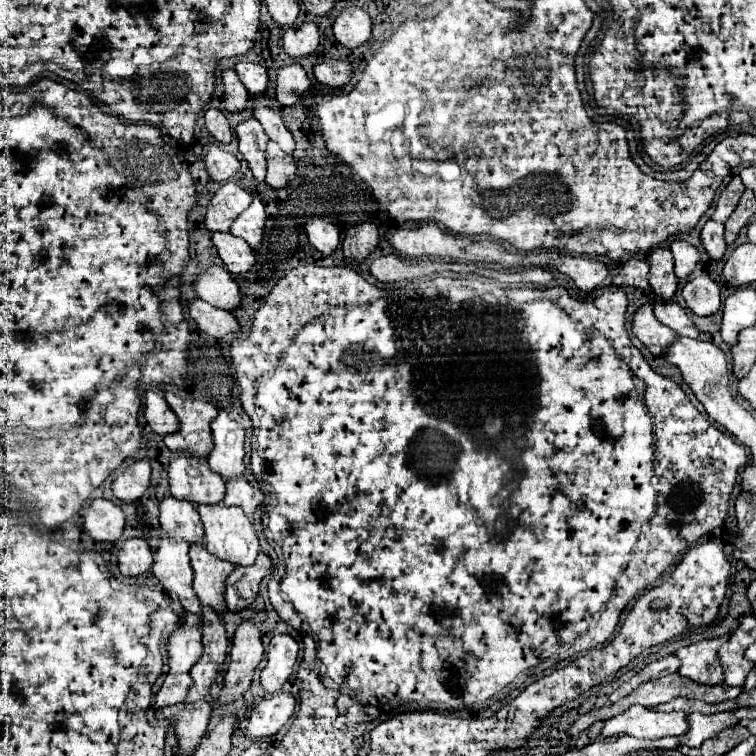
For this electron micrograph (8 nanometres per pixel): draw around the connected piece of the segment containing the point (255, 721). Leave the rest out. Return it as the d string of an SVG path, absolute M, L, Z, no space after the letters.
M280 690L276 694L270 694L268 698L264 698L254 706L252 716L248 720L246 736L250 740L262 736L274 736L294 714L294 708L296 708L296 700L290 692Z

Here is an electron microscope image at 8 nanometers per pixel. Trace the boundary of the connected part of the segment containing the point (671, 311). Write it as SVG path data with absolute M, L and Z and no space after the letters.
M658 302L658 304L654 304L654 314L664 326L676 330L680 336L700 338L700 330L692 322L692 318L676 302Z

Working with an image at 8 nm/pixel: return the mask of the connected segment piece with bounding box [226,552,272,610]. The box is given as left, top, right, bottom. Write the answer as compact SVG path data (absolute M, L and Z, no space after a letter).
M260 552L250 568L234 568L226 578L226 604L230 610L242 610L250 606L258 594L260 580L268 576L272 562L268 554Z

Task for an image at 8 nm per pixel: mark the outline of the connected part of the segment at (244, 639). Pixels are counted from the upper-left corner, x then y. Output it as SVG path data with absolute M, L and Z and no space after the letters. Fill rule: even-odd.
M242 620L234 632L230 664L224 674L220 704L232 702L236 696L248 690L254 670L262 660L262 654L264 654L264 646L260 640L260 630L256 628L254 620Z

